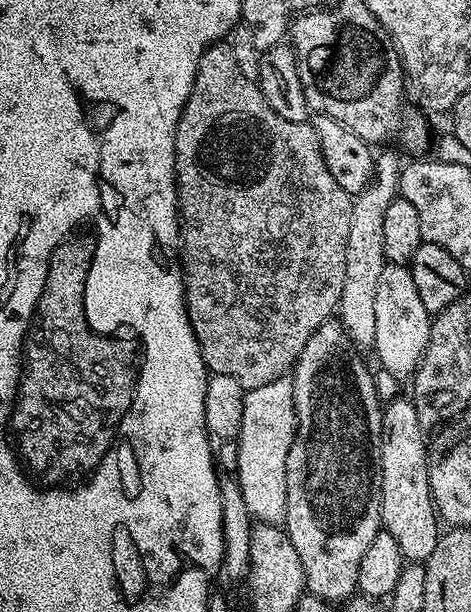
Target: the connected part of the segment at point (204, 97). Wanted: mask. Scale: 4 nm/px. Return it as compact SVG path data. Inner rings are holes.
M231 44L211 45L198 63L190 99L176 128L176 195L182 222L178 260L184 270L184 304L188 307L188 318L204 365L209 374L233 376L245 391L266 387L266 383L274 383L274 379L285 376L295 366L306 347L306 339L310 339L310 335L314 335L322 323L333 320L337 312L342 287L346 283L346 249L350 239L354 197L342 191L334 175L330 175L316 128L308 121L282 119L282 115L278 115L278 111L266 103L259 84L242 75Z

